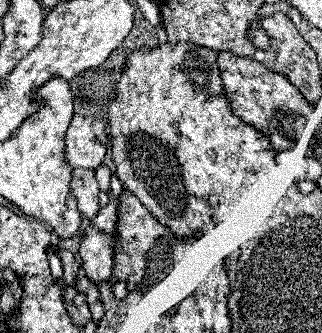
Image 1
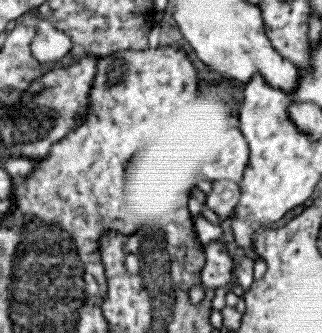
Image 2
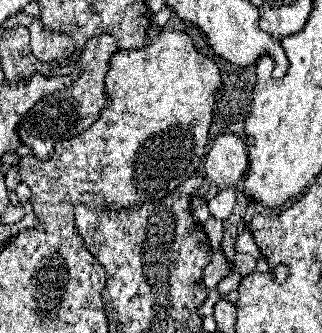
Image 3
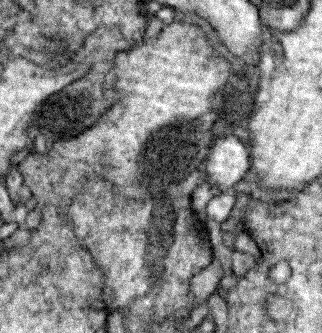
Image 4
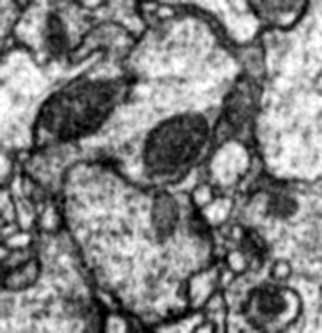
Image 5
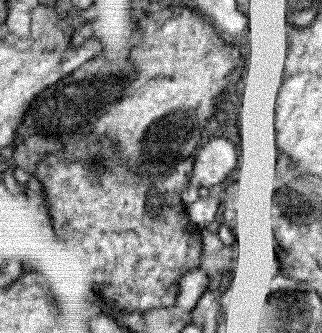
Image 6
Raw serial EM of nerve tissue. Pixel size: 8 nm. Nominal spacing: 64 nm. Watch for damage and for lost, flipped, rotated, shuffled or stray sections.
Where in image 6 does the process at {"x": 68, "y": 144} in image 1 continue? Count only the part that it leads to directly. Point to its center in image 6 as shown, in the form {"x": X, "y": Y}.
{"x": 213, "y": 162}

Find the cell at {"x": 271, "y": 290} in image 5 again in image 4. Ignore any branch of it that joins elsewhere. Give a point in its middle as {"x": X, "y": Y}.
{"x": 279, "y": 307}

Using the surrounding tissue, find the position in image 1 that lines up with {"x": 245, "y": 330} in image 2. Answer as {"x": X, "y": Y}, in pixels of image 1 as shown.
{"x": 68, "y": 324}

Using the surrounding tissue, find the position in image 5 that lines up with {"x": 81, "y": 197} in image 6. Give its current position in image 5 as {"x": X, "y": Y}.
{"x": 94, "y": 199}

